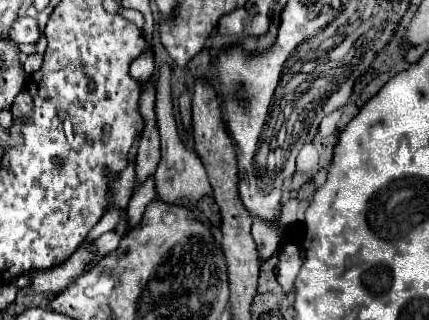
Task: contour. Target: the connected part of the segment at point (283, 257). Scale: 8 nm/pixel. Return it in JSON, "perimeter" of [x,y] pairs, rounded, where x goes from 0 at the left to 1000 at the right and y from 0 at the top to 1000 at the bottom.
{"perimeter":[[[657,763],[653,788],[648,788],[648,831],[639,850],[643,850],[643,869],[657,888],[662,913],[681,906],[699,831],[704,831],[699,769],[695,763]]]}

